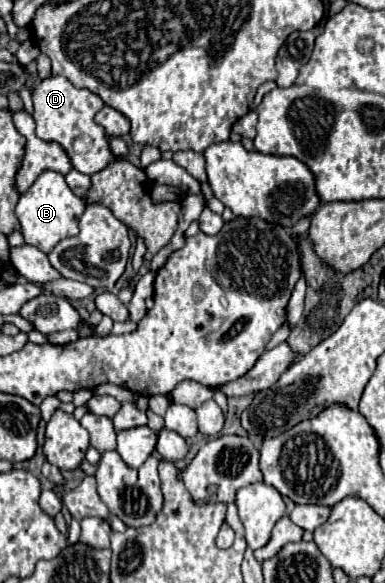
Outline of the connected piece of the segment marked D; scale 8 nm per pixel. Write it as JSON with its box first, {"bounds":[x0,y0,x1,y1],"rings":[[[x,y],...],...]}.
{"bounds":[33,75,113,175],"rings":[[[59,75],[47,77],[33,87],[33,119],[37,123],[37,137],[47,143],[61,145],[73,169],[85,175],[93,175],[113,161],[105,129],[93,121],[95,113],[101,111],[103,107],[105,103],[101,101],[99,95],[91,93],[85,87],[79,89]]]}

